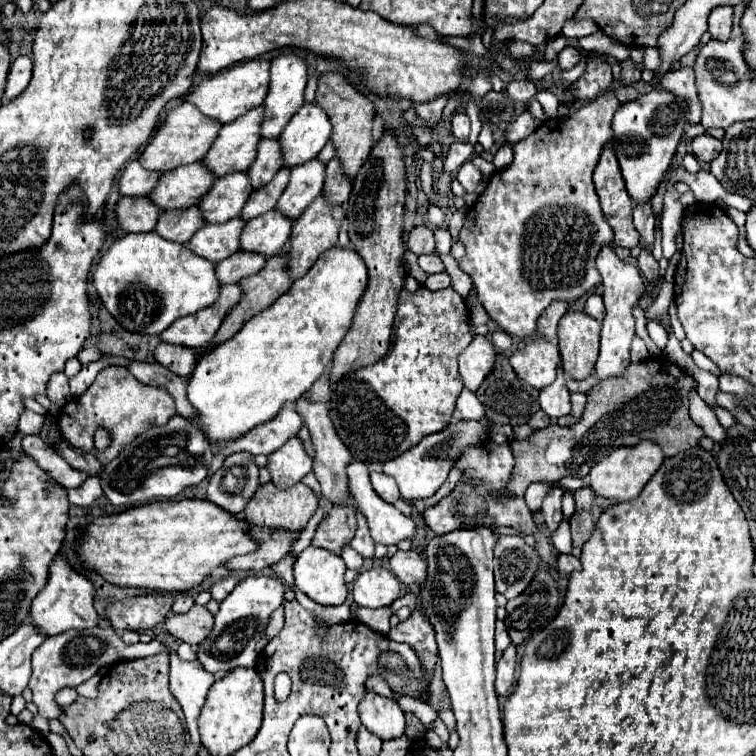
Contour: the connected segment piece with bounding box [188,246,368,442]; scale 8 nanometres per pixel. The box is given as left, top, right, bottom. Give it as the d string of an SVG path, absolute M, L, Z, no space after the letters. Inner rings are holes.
M328 248L320 254L308 274L296 280L270 308L248 320L234 338L202 354L192 380L188 382L188 398L200 412L198 424L206 432L208 440L236 440L252 430L252 426L274 418L284 404L298 400L306 390L310 390L330 364L334 350L344 340L344 334L352 328L352 318L366 286L368 270L360 254L354 248Z

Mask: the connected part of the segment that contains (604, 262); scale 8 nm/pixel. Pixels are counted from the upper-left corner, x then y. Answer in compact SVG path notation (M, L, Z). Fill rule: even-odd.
M602 246L602 250L598 252L596 268L602 276L604 304L606 304L606 318L602 322L602 340L600 340L600 356L596 362L596 376L598 380L604 380L604 378L618 378L626 374L626 368L630 364L630 344L634 338L632 306L638 304L640 296L646 292L646 284L640 276L640 270L632 264L622 262L610 246Z

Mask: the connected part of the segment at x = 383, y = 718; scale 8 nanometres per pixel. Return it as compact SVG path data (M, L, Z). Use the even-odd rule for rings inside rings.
M368 690L358 704L358 716L362 724L374 732L380 740L398 738L404 734L406 720L402 708L396 704L396 700L378 696L376 692Z

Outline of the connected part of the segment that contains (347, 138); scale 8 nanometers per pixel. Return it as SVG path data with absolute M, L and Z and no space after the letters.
M324 74L318 80L318 92L316 92L316 104L328 114L332 122L332 144L336 150L336 158L340 160L344 174L354 180L362 164L366 162L370 150L372 150L372 118L374 108L372 102L362 96L354 86L350 86L342 76L338 74Z

